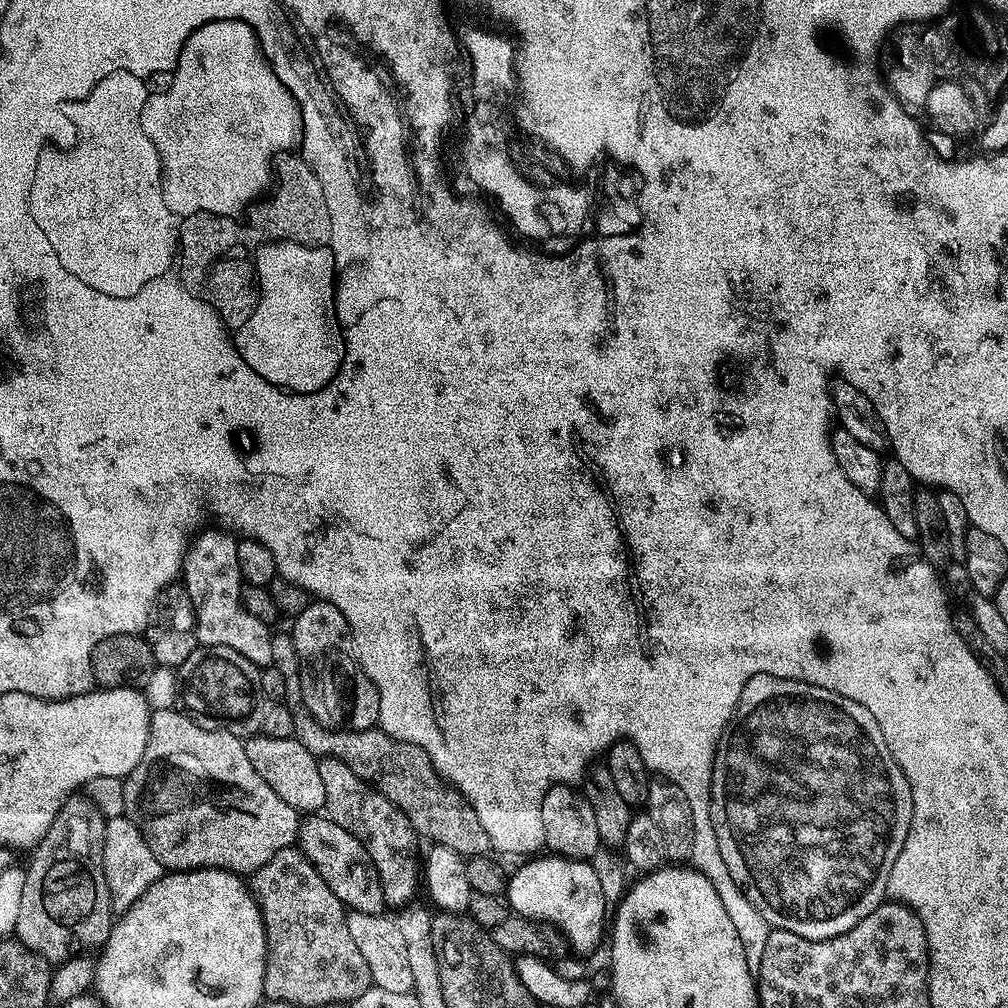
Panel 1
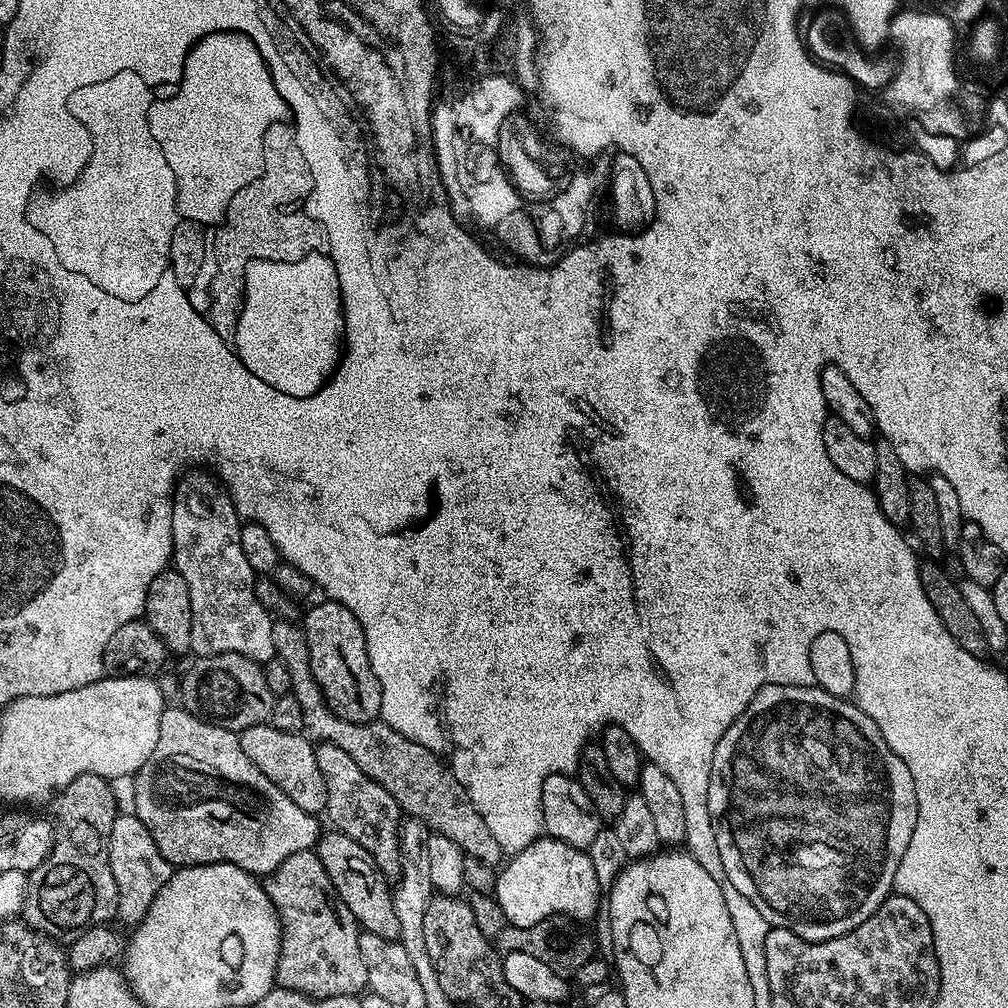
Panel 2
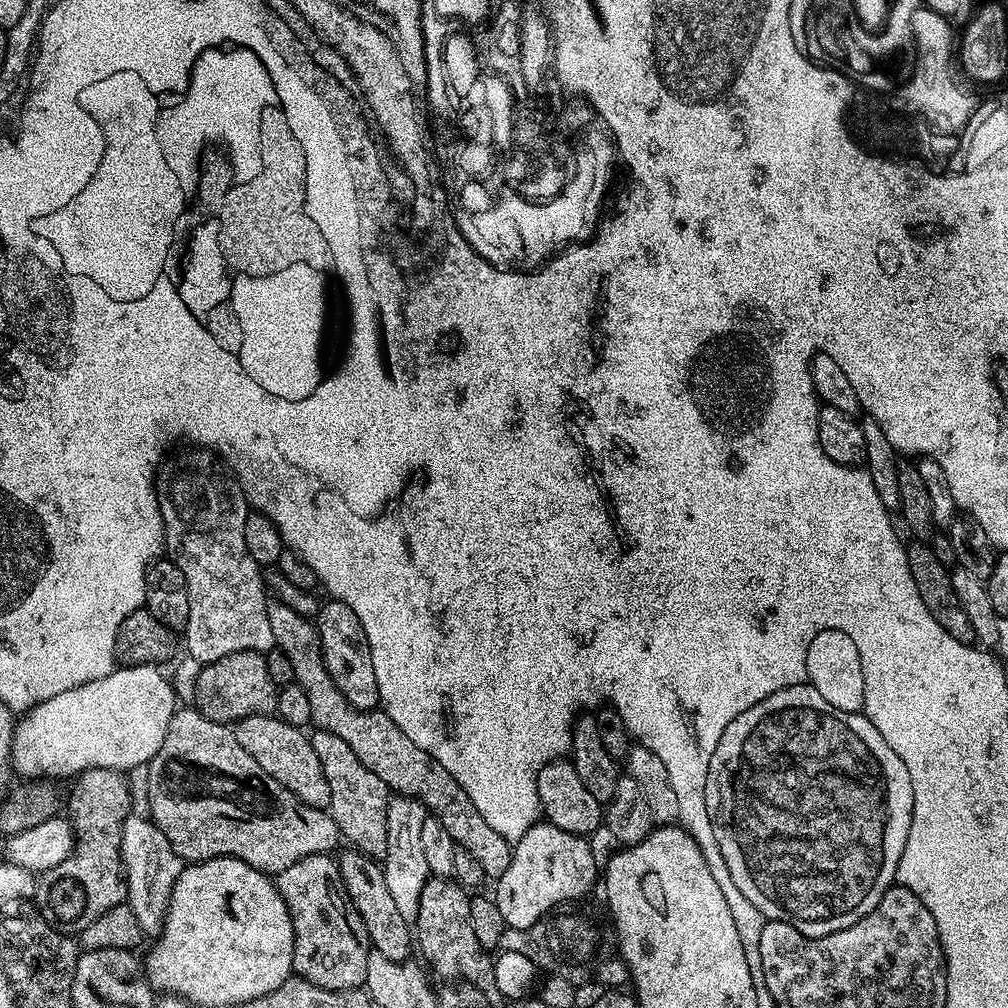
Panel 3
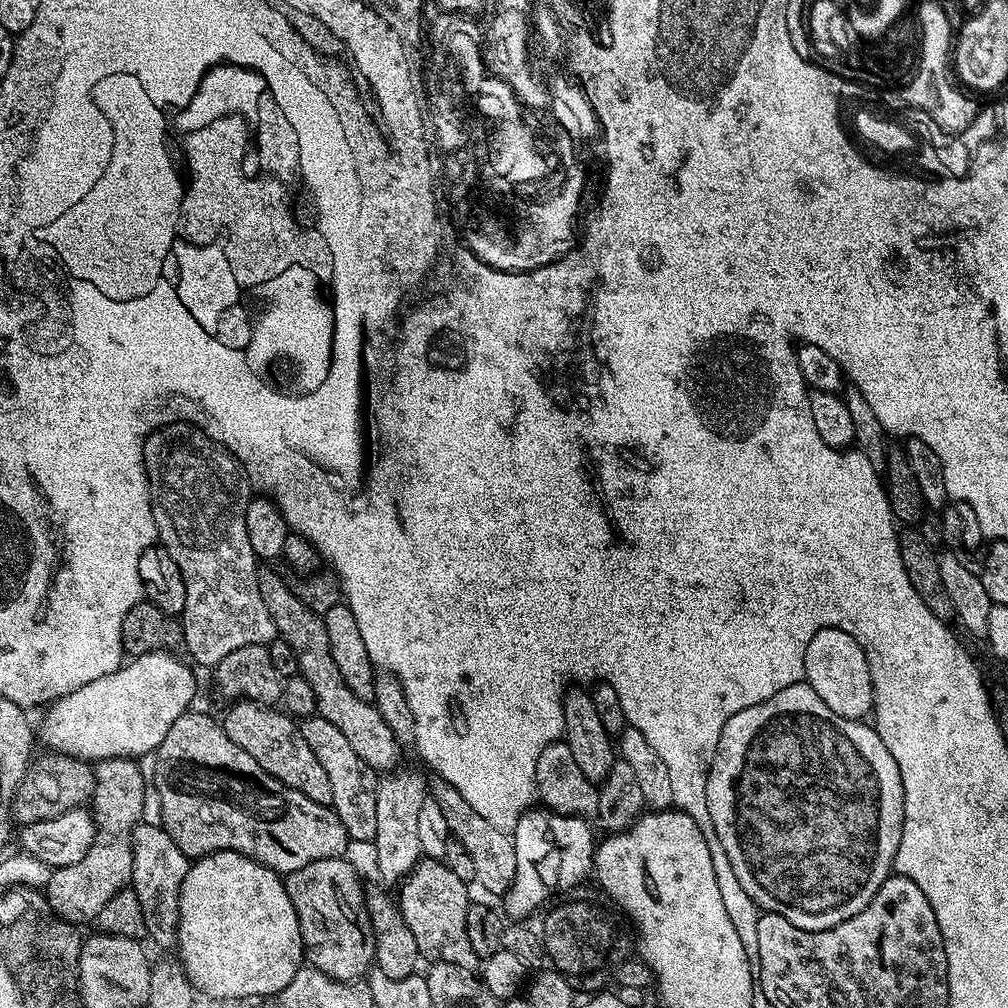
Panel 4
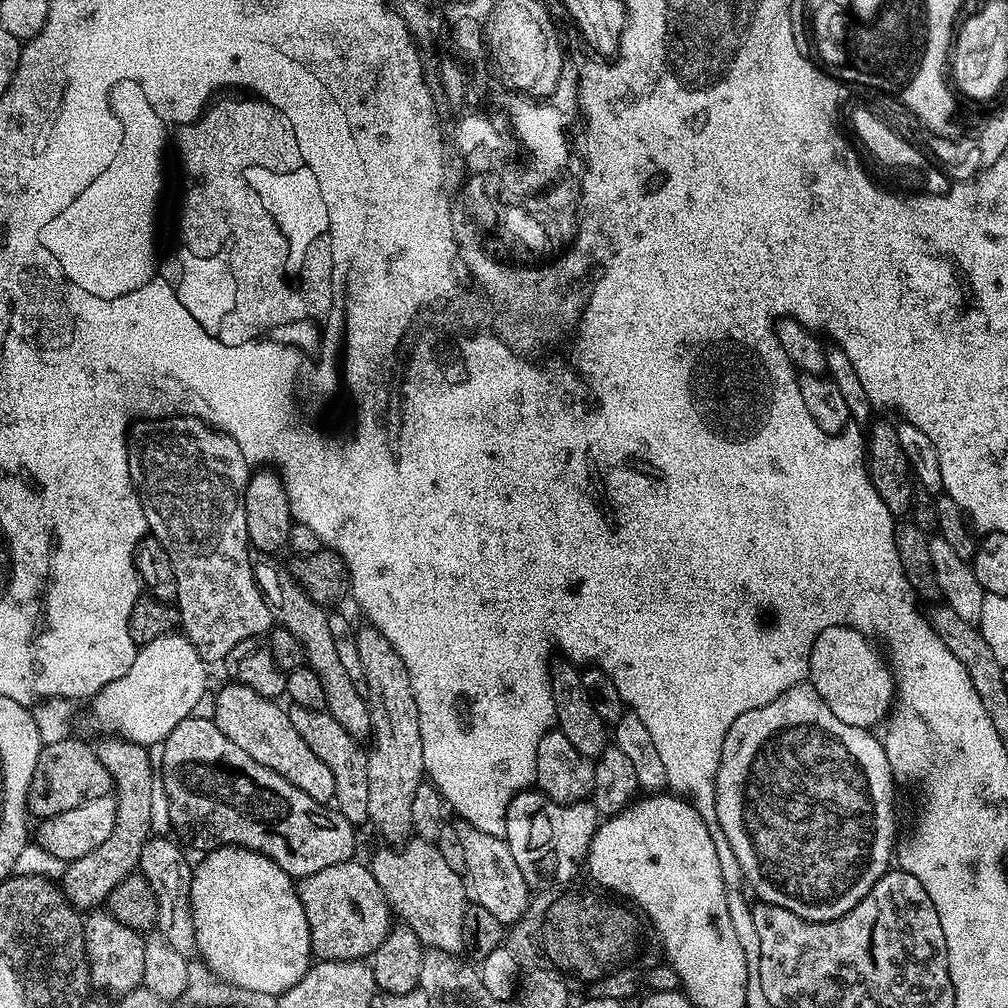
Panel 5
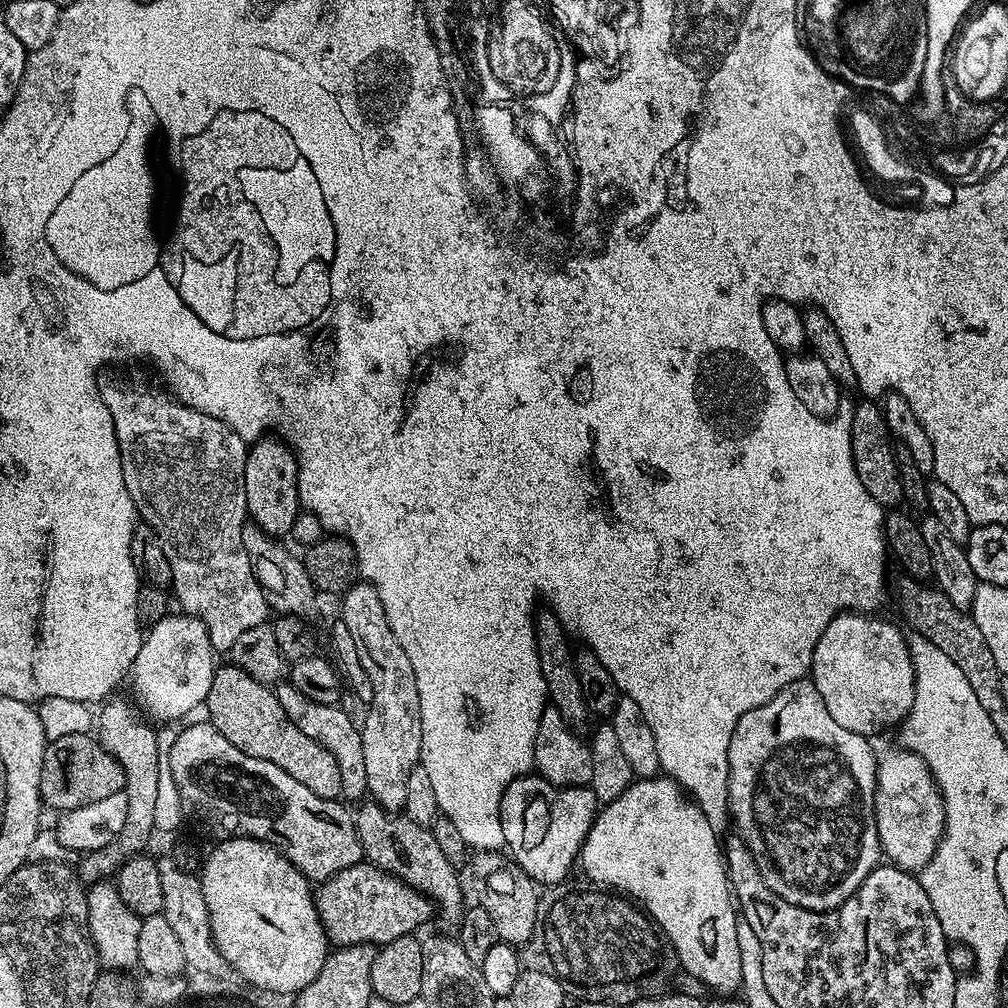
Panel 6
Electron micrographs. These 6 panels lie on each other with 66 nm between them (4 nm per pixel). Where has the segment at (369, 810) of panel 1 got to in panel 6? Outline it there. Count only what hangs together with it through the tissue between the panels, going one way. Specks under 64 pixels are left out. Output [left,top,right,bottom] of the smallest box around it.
[274,682,368,802]

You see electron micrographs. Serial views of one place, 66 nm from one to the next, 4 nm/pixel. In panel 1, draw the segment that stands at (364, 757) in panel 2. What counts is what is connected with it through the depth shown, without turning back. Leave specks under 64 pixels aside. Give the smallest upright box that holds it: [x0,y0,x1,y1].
[272,635,492,858]

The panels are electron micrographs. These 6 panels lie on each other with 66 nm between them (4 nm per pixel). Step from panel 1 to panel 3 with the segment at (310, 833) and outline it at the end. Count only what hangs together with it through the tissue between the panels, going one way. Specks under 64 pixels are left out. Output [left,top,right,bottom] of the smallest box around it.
[338,850,414,961]

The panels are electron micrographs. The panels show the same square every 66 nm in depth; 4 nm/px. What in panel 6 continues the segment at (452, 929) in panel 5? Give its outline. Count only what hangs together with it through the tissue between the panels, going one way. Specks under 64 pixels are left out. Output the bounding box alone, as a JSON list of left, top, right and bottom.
[354,802,466,921]

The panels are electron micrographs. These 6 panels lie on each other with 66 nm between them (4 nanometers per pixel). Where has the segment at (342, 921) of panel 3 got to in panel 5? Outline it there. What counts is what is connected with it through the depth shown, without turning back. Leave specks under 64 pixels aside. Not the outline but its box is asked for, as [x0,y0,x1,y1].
[296,858,394,960]

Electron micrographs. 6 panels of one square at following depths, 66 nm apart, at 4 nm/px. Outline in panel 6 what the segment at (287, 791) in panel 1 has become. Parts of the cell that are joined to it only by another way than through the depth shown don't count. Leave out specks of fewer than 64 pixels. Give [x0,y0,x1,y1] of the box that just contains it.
[206,662,342,800]

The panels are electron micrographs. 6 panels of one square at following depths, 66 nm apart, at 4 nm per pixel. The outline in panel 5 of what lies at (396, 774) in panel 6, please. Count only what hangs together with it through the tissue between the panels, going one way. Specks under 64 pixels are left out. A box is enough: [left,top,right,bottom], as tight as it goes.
[356,626,425,842]

